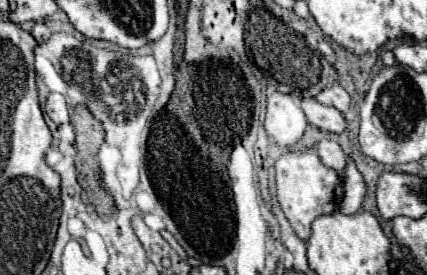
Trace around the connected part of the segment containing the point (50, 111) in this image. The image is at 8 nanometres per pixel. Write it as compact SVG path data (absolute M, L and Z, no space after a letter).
M50 94L46 100L46 114L56 122L56 124L64 124L70 120L68 116L68 106L62 94Z

